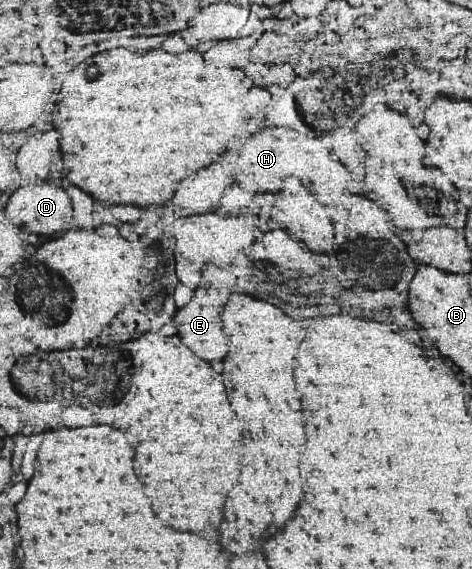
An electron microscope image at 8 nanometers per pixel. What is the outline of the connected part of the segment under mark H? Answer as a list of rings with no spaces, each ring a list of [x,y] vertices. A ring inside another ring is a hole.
[[[266,126],[264,130],[256,132],[242,148],[236,158],[236,182],[250,194],[270,192],[280,194],[284,182],[294,178],[300,182],[306,192],[318,200],[322,206],[336,206],[348,182],[348,172],[344,166],[330,160],[328,150],[324,148],[322,140],[308,136],[300,130],[282,128],[282,126]]]

